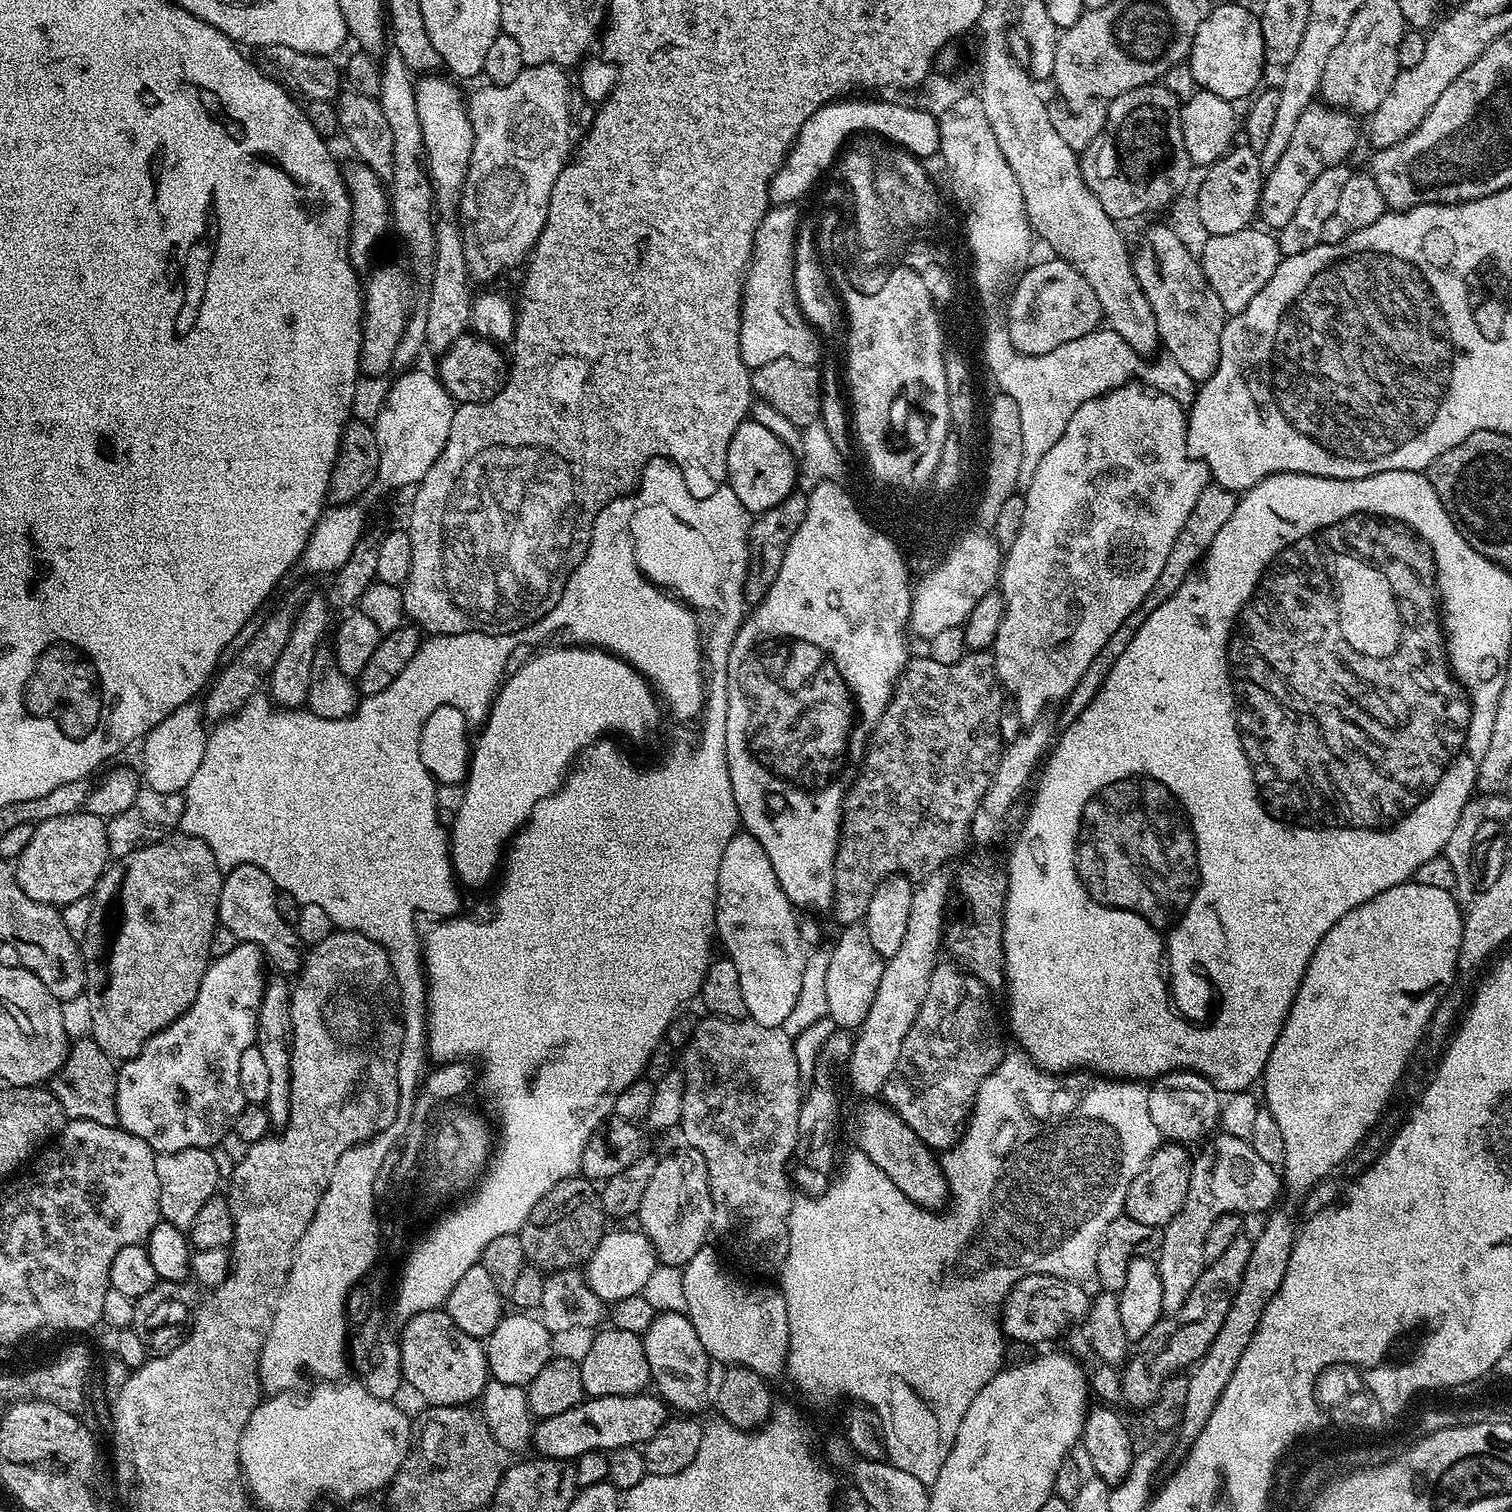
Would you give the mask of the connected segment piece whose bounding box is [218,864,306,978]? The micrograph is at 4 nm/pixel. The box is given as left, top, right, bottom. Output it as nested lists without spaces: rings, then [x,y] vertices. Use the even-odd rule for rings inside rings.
[[[239,864],[231,869],[222,882],[219,914],[219,927],[230,930],[241,944],[257,944],[269,956],[271,963],[273,960],[280,971],[277,973],[292,978],[304,967],[306,948],[300,945],[297,929],[278,914],[278,889],[266,870],[253,864]]]

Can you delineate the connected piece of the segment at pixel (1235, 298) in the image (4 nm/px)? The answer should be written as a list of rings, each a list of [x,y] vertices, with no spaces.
[[[1249,226],[1238,230],[1238,234],[1208,236],[1204,249],[1198,252],[1200,268],[1210,282],[1214,294],[1222,298],[1222,306],[1229,317],[1244,312],[1260,290],[1276,273],[1281,262],[1280,245],[1271,231],[1260,226]]]

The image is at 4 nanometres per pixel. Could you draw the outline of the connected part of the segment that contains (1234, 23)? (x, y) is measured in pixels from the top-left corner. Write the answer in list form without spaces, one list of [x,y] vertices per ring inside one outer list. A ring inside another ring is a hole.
[[[1244,4],[1218,5],[1201,19],[1186,63],[1197,85],[1210,94],[1231,102],[1239,102],[1243,96],[1251,97],[1261,87],[1260,79],[1266,69],[1262,26],[1257,13]]]

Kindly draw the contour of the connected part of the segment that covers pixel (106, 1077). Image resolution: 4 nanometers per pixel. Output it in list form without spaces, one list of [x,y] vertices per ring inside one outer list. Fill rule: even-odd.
[[[84,1038],[71,1045],[64,1065],[51,1077],[50,1087],[68,1120],[102,1122],[102,1126],[117,1127],[116,1074],[118,1068],[106,1050],[91,1038]]]

